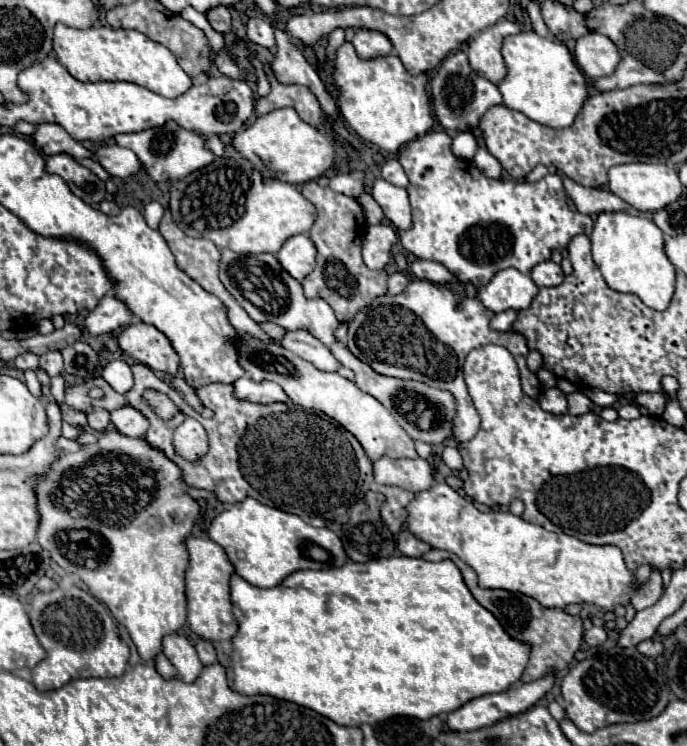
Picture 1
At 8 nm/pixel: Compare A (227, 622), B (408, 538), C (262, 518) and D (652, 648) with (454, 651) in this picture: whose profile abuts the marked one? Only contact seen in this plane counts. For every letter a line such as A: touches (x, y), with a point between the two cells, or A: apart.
A: touches (231, 608)
B: touches (408, 555)
C: touches (287, 576)
D: apart

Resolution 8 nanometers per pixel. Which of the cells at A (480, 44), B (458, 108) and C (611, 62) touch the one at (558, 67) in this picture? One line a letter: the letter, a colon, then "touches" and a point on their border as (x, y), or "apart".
A: touches (502, 57)
B: touches (500, 94)
C: touches (576, 63)

